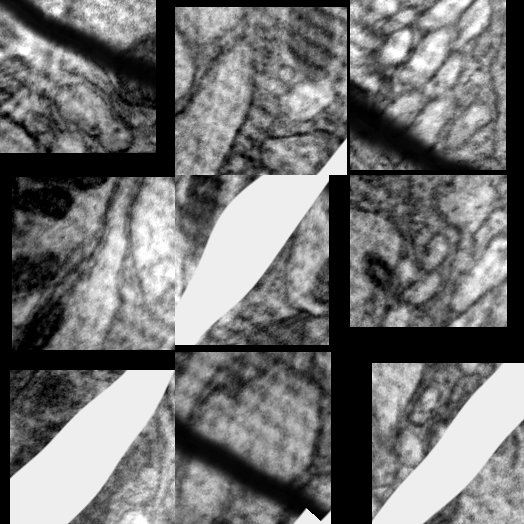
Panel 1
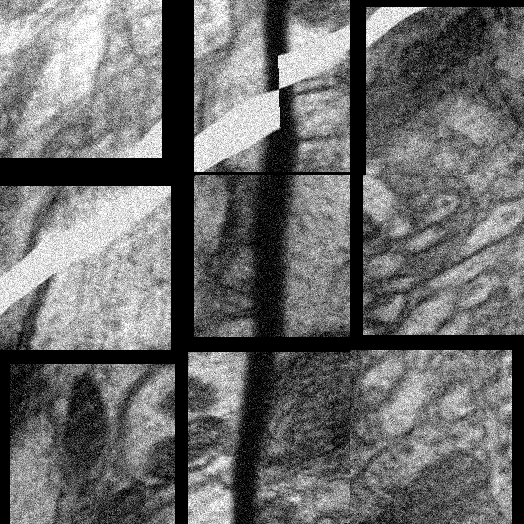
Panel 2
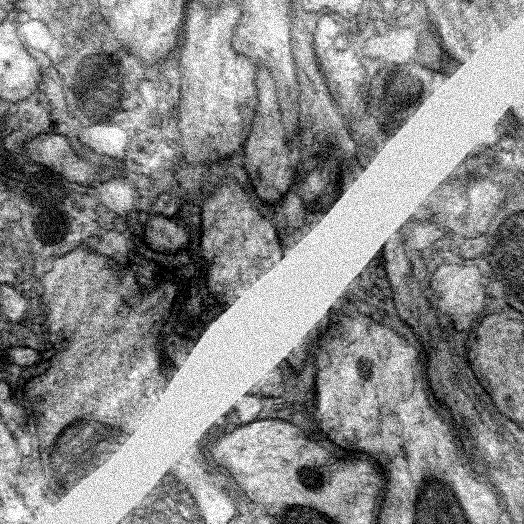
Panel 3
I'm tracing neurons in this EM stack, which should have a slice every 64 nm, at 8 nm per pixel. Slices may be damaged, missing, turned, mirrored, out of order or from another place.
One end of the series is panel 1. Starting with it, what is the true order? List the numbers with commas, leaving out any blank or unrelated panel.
1, 2, 3

